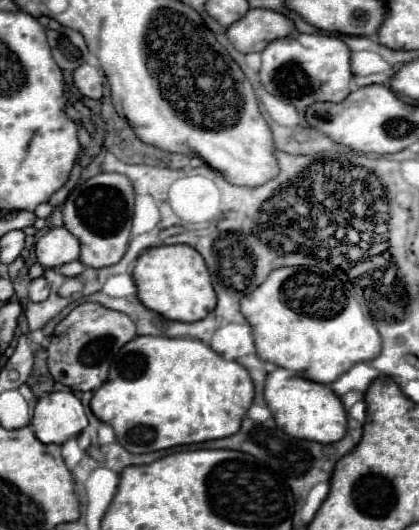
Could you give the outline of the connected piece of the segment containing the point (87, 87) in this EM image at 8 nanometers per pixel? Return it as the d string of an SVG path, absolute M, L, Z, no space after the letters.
M82 64L80 68L74 70L72 74L74 86L84 98L102 98L102 84L104 84L104 72L98 66Z

